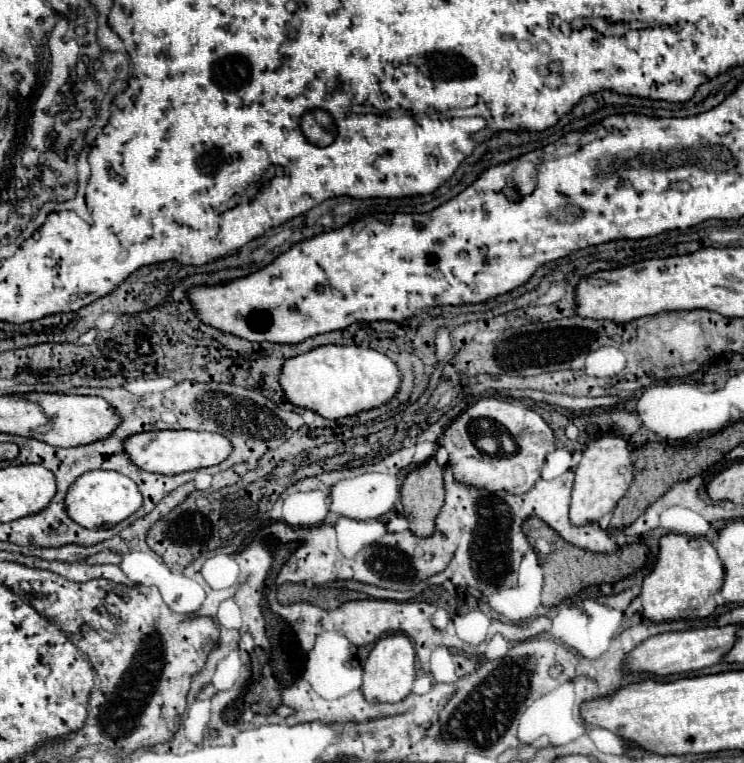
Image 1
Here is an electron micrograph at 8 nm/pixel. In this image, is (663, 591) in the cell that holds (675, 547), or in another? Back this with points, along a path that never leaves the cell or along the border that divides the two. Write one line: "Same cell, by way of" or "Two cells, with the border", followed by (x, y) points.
Same cell, by way of (672, 569)

